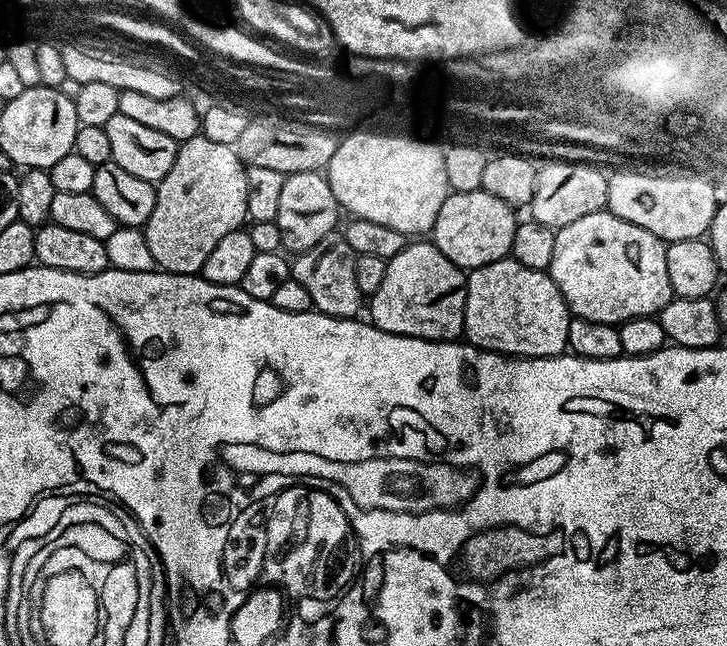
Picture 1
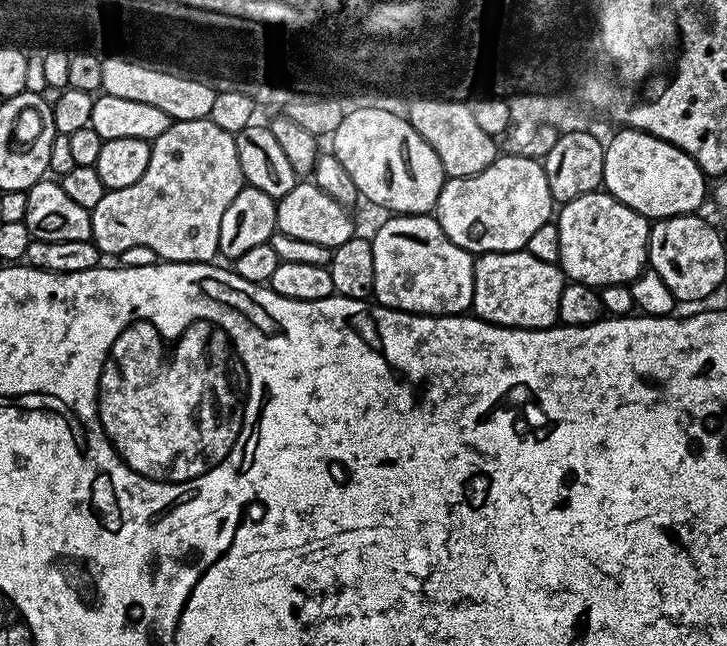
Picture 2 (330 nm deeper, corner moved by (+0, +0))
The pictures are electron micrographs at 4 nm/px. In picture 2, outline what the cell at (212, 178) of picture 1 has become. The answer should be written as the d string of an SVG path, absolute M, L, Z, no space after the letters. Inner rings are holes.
M210 119L178 120L168 127L166 134L162 134L157 140L151 141L151 146L150 166L146 166L146 171L142 173L142 178L138 178L138 182L133 182L130 186L122 186L122 190L107 189L102 202L98 202L98 206L94 206L90 210L92 214L92 243L96 245L97 250L105 257L119 257L120 252L122 250L130 250L130 246L150 246L150 250L154 250L156 257L164 262L206 264L215 261L220 251L218 234L222 231L222 217L226 215L226 209L230 206L230 202L234 202L234 197L238 195L238 190L242 190L246 186L246 181L242 174L242 166L238 166L238 146L236 145L235 135L222 130L222 126L214 126L214 122Z

